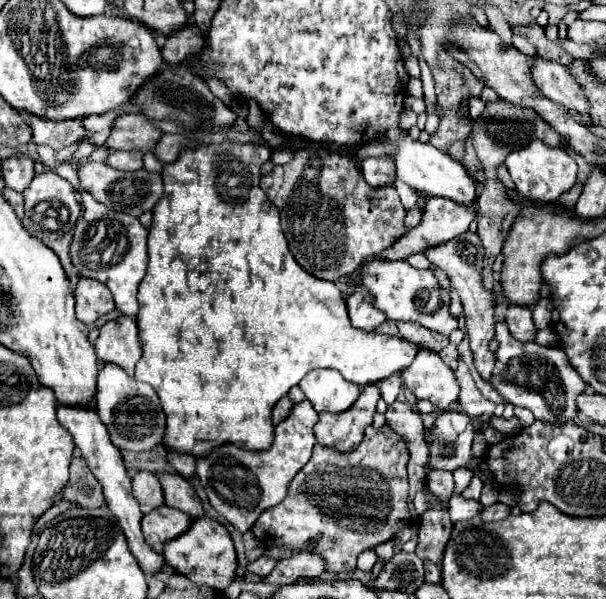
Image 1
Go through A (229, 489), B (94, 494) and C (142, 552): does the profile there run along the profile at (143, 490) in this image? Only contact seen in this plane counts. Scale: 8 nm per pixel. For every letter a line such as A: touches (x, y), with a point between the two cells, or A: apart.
A: apart
B: apart
C: touches (134, 497)

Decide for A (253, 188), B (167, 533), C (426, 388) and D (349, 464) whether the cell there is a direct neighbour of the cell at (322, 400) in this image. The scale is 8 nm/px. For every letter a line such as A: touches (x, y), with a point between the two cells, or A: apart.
A: touches (336, 371)
B: apart
C: apart
D: apart

